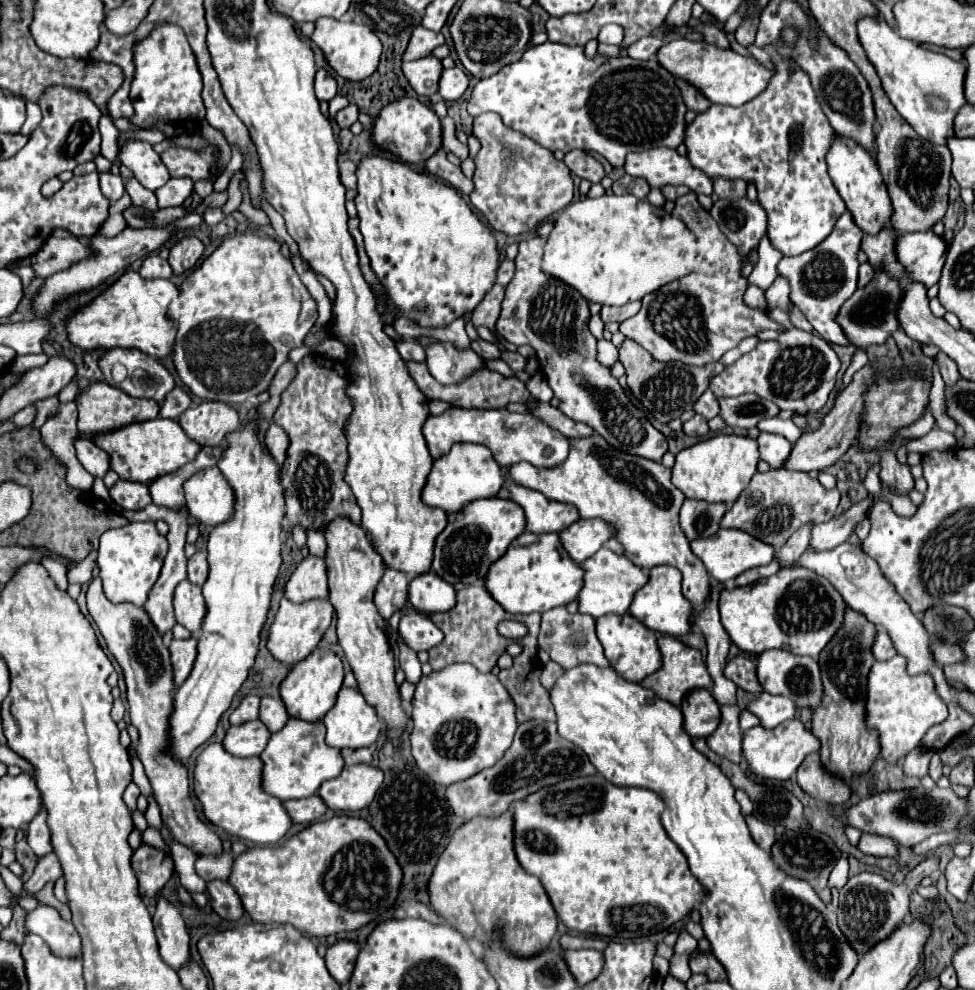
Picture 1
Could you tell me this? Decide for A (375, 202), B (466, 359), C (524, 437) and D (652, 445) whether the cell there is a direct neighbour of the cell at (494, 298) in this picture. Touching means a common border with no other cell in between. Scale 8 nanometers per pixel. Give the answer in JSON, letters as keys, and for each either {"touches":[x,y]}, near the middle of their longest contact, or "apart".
{"A":{"touches":[482,299]},"B":"apart","C":"apart","D":{"touches":[500,307]}}

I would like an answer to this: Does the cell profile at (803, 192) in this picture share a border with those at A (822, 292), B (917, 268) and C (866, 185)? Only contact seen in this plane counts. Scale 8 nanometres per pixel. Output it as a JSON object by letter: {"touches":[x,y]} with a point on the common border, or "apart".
{"A":{"touches":[820,243]},"B":"apart","C":{"touches":[830,177]}}

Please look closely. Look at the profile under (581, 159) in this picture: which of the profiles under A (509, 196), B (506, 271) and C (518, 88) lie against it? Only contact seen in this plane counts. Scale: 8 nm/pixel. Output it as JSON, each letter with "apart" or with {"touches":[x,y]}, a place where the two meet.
{"A":{"touches":[567,167]},"B":"apart","C":{"touches":[584,150]}}

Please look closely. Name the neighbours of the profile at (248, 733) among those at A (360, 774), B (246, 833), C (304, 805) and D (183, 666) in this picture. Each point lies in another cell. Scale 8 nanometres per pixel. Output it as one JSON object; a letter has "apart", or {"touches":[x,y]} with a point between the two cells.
{"A":"apart","B":{"touches":[237,755]},"C":"apart","D":"apart"}

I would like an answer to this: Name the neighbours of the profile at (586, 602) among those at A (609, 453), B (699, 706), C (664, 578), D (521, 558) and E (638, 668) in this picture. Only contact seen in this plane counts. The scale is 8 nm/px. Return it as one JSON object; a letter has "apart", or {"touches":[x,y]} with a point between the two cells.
{"A":{"touches":[634,563]},"B":"apart","C":{"touches":[639,589]},"D":{"touches":[583,580]},"E":{"touches":[612,614]}}

